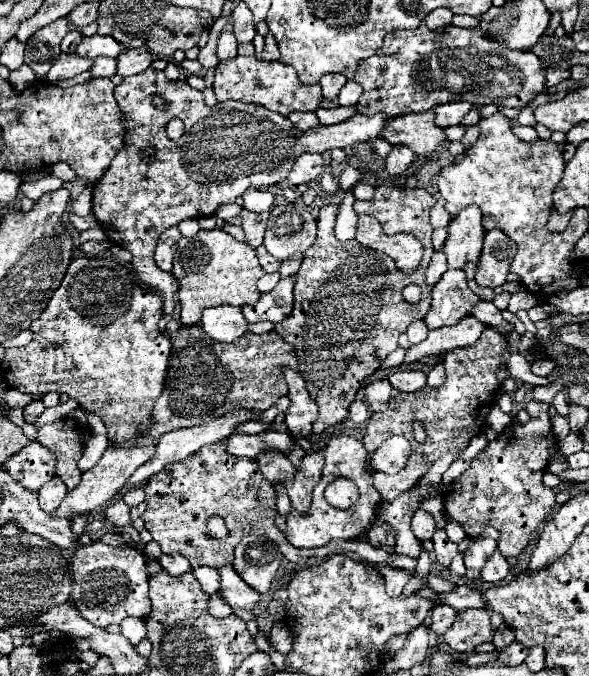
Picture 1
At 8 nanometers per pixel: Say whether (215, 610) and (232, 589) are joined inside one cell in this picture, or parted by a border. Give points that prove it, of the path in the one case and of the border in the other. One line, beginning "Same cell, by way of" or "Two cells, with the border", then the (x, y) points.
Two cells, with the border (219, 591), (219, 593), (221, 593), (221, 595), (223, 595), (223, 597), (226, 599), (226, 602), (230, 604), (234, 612)

